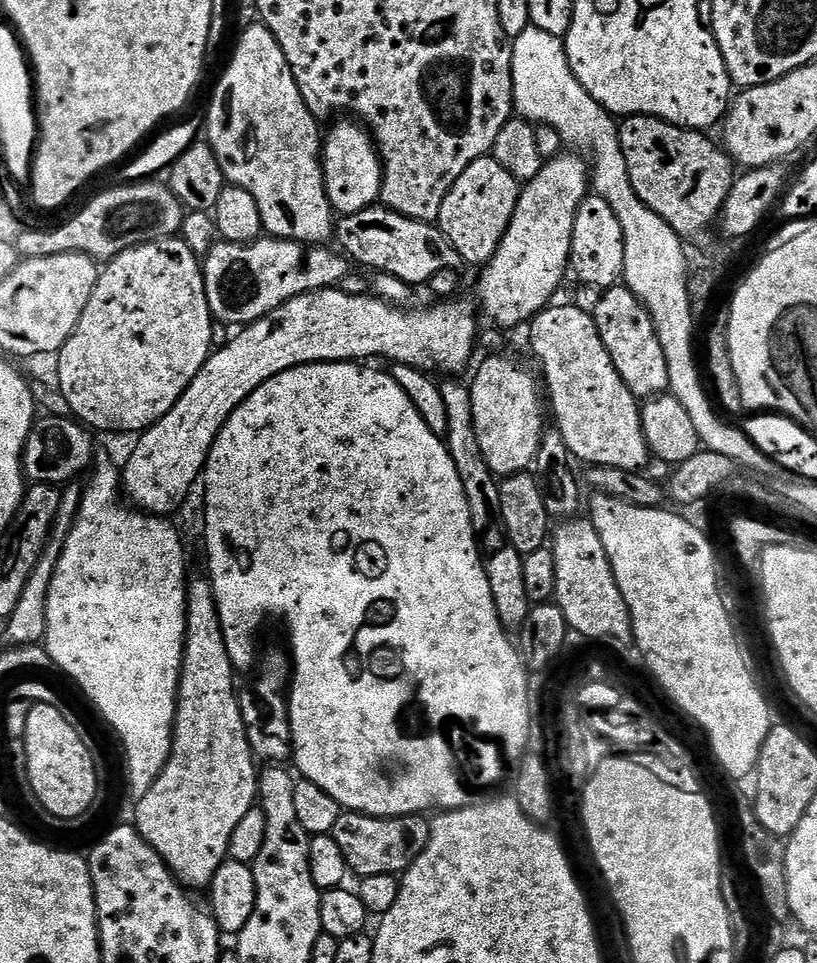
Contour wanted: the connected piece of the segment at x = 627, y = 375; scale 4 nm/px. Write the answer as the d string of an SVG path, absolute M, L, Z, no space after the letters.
M627 286L607 289L601 296L604 297L594 307L598 334L622 382L626 382L626 386L640 402L665 395L669 391L670 370L666 366L666 350L662 350L662 342L656 333L652 315Z

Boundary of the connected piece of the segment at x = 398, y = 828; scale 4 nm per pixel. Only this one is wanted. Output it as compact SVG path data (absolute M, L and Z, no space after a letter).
M341 811L338 822L333 826L330 835L342 846L349 869L357 872L357 877L395 876L407 872L408 868L426 850L430 842L431 823L423 815L404 818L390 816L364 816L361 812Z

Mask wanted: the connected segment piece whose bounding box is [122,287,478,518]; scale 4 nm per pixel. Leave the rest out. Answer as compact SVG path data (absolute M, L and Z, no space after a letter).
M339 287L323 288L317 292L307 292L301 296L295 296L292 300L287 300L282 306L278 306L268 316L263 316L261 320L256 320L253 324L241 327L240 332L233 338L229 344L224 344L215 349L209 356L207 362L202 366L202 370L198 370L198 374L190 382L188 389L178 398L178 402L171 408L158 423L152 425L151 428L145 428L139 433L136 445L134 446L134 454L130 457L122 468L122 492L125 497L139 511L149 516L159 516L161 518L171 517L171 512L176 512L184 504L184 499L192 492L192 487L197 487L198 481L203 477L204 464L208 460L210 450L214 446L214 442L218 438L218 434L222 430L222 426L230 418L230 414L234 414L236 407L240 405L246 398L250 398L250 394L254 394L254 390L258 390L258 386L262 386L270 378L274 378L278 374L282 374L291 368L297 368L303 364L331 364L333 362L368 362L371 356L381 356L384 360L392 360L393 365L405 364L411 368L419 368L425 374L436 372L448 372L444 374L456 374L452 372L460 372L472 360L472 347L475 349L478 344L478 327L476 328L476 316L472 313L472 308L468 304L456 304L457 302L436 302L433 308L416 308L409 310L404 306L388 304L386 301L377 298L375 295L351 296L345 292L341 292Z

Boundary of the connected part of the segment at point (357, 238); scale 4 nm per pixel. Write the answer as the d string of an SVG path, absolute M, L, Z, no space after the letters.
M373 206L343 217L335 225L334 236L337 241L340 239L339 247L353 261L356 259L358 263L373 268L373 273L385 272L413 286L427 285L434 274L453 267L458 260L452 244L435 223L411 220L383 206Z

